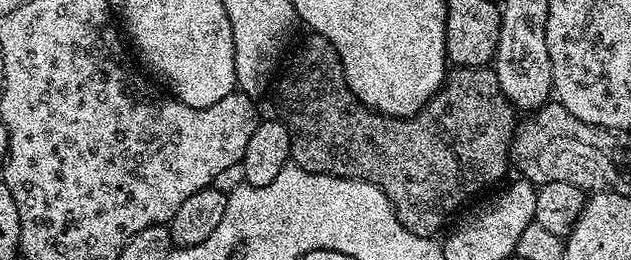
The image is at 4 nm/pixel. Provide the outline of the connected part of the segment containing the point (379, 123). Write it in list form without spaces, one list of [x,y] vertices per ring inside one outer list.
[[[312,32],[306,33],[306,38],[302,40],[301,42],[301,51],[298,52],[297,58],[293,58],[287,65],[284,67],[283,73],[276,79],[275,82],[275,90],[277,86],[277,114],[276,117],[279,119],[279,121],[284,124],[284,126],[287,128],[287,132],[291,136],[291,144],[289,145],[289,153],[291,155],[292,161],[296,163],[296,165],[301,166],[304,168],[307,172],[315,172],[316,174],[330,174],[331,176],[335,176],[336,178],[358,178],[359,180],[363,180],[364,182],[370,182],[371,184],[375,184],[379,187],[380,190],[387,196],[387,200],[390,204],[393,206],[394,212],[397,214],[397,218],[401,223],[403,224],[403,228],[407,228],[411,232],[415,232],[415,236],[423,236],[424,238],[433,238],[434,236],[440,235],[442,233],[441,225],[445,222],[445,217],[448,216],[448,214],[453,214],[456,212],[457,209],[460,208],[461,205],[464,204],[465,201],[468,200],[469,197],[472,196],[472,194],[477,194],[480,192],[480,190],[485,190],[488,188],[488,186],[493,186],[496,184],[497,181],[500,180],[501,177],[505,174],[505,166],[507,170],[507,163],[509,162],[509,143],[513,141],[513,131],[515,129],[515,121],[513,122],[513,114],[515,115],[514,107],[509,105],[509,101],[506,100],[506,98],[503,96],[503,92],[499,88],[499,80],[497,79],[497,71],[490,68],[489,66],[458,66],[456,68],[450,69],[448,73],[445,75],[445,81],[442,82],[440,88],[438,88],[437,93],[433,95],[432,98],[430,98],[429,102],[426,104],[425,107],[423,107],[420,112],[417,114],[414,114],[411,118],[392,118],[391,116],[387,116],[386,114],[380,114],[378,110],[372,110],[369,106],[364,106],[358,98],[354,96],[354,94],[351,92],[351,88],[347,84],[347,80],[345,79],[345,74],[343,71],[341,71],[341,61],[339,60],[339,56],[335,52],[335,48],[333,45],[331,45],[327,39],[325,39],[323,36],[319,36],[318,34],[314,34]]]

